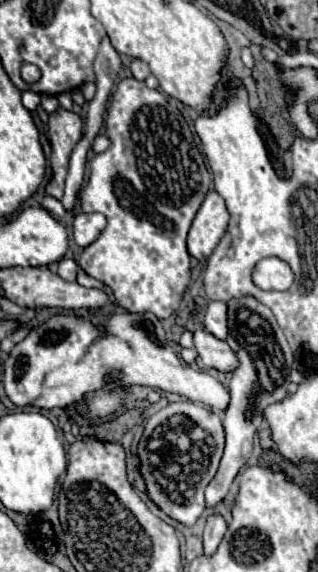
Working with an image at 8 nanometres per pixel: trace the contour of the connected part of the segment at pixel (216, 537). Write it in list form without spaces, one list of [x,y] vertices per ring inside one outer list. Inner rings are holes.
[[[212,514],[206,520],[206,528],[204,528],[204,552],[212,554],[216,552],[220,540],[224,538],[226,532],[226,520],[222,518],[222,514]]]

